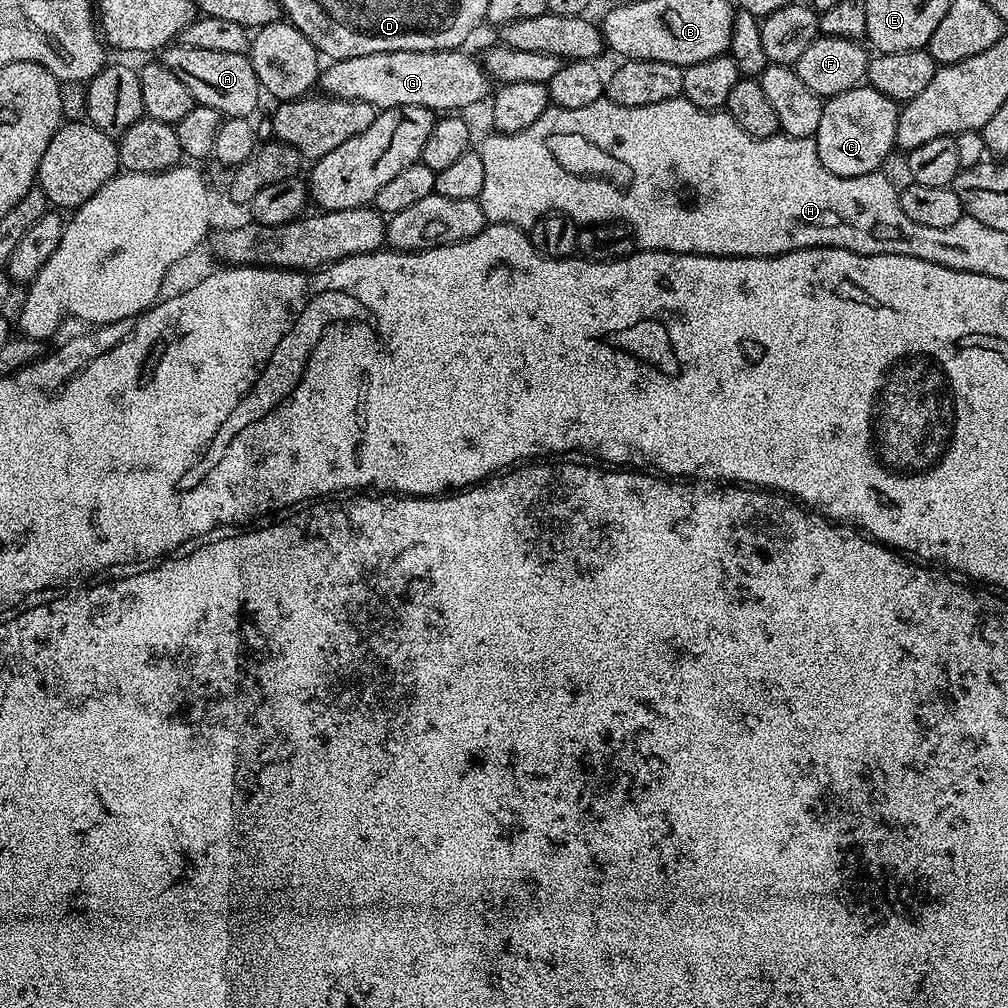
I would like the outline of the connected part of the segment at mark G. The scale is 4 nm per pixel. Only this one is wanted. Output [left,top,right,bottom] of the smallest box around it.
[318,50,490,114]

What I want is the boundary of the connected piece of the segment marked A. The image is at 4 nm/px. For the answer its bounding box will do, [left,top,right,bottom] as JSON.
[158,42,262,117]

